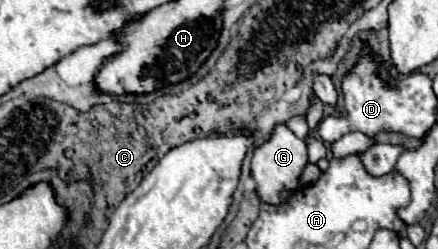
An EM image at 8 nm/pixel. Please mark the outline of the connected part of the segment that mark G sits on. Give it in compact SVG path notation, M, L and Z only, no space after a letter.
M276 124L268 140L254 148L252 156L252 178L256 180L256 192L262 202L282 204L298 188L298 176L308 164L308 150L304 140L300 140L286 124Z

